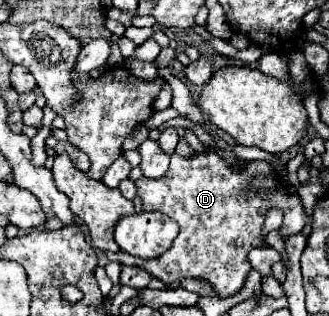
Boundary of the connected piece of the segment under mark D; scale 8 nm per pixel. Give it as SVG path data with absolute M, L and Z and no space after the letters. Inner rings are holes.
M215 150L195 152L189 158L173 152L171 166L165 176L157 180L139 178L135 184L143 210L157 210L173 218L179 224L179 236L165 254L153 260L137 258L123 250L117 254L109 252L107 258L145 268L151 276L165 284L173 284L183 278L205 278L213 284L221 298L233 296L245 284L245 278L251 272L251 264L247 260L249 250L263 244L269 246L263 222L271 208L279 208L283 212L283 226L279 228L279 236L283 240L299 234L307 222L299 194L289 194L287 184L265 160L237 160L237 166L231 166Z

